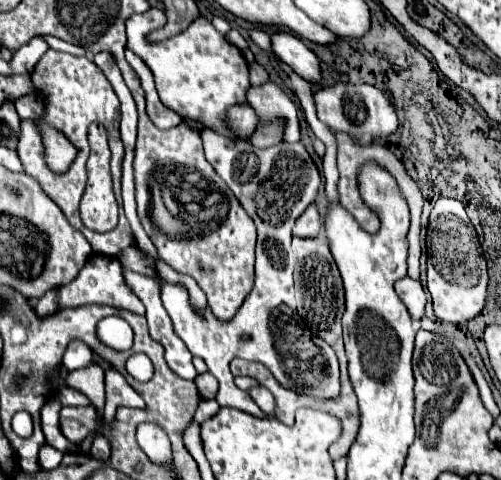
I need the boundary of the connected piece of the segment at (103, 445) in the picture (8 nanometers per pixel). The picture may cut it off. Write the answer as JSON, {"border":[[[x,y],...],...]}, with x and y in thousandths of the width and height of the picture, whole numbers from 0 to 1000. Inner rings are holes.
{"border":[[[194,906],[186,927],[182,927],[182,940],[178,940],[186,952],[198,952],[198,956],[218,956],[222,952],[222,919],[218,910],[210,906]]]}

